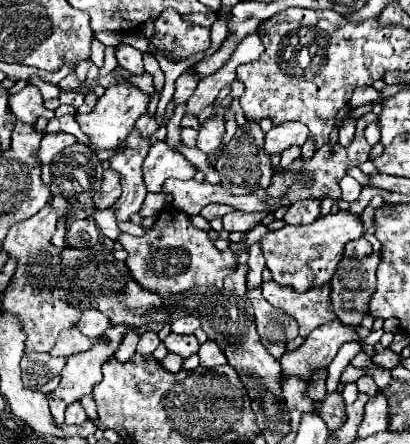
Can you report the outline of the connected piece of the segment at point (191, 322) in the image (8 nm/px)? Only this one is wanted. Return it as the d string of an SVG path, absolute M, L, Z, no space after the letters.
M186 316L186 318L172 322L172 332L176 334L194 334L196 328L200 328L200 320L194 316Z

